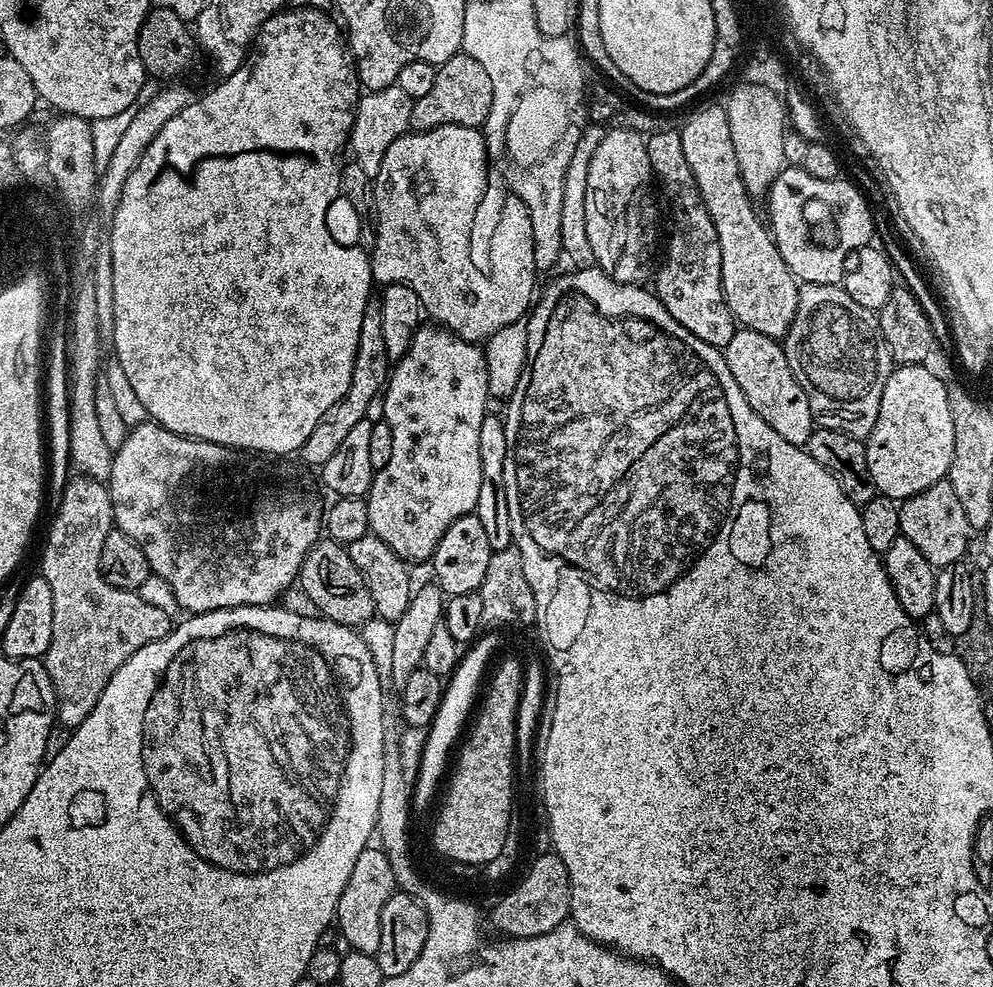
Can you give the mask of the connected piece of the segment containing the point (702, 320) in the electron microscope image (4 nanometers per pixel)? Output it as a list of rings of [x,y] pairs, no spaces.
[[[656,130],[647,137],[648,157],[652,167],[653,177],[664,187],[664,196],[668,199],[668,204],[672,207],[672,229],[668,232],[668,241],[664,244],[664,257],[660,260],[660,265],[656,268],[656,288],[655,295],[660,297],[660,301],[666,306],[666,310],[675,320],[690,334],[702,338],[710,346],[724,349],[730,342],[730,338],[738,330],[735,316],[728,308],[728,303],[724,297],[722,282],[722,254],[718,246],[718,238],[714,230],[714,222],[702,202],[700,192],[696,189],[696,183],[692,177],[690,166],[686,162],[686,154],[682,154],[682,142],[679,131],[662,132]]]

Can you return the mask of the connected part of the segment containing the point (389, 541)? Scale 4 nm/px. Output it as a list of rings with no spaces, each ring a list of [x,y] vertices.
[[[417,327],[406,354],[395,361],[382,393],[384,421],[390,426],[390,434],[394,434],[394,450],[390,462],[375,469],[366,497],[371,535],[386,542],[386,546],[409,562],[427,561],[450,522],[475,513],[478,490],[484,481],[482,458],[478,454],[478,430],[482,430],[486,415],[484,403],[490,400],[484,348],[446,328],[424,327]]]

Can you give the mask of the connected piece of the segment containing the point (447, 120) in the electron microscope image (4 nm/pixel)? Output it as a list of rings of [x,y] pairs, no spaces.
[[[457,54],[437,67],[433,88],[422,98],[412,101],[410,128],[413,132],[428,132],[443,124],[480,128],[488,122],[491,105],[492,87],[486,70],[467,54]]]

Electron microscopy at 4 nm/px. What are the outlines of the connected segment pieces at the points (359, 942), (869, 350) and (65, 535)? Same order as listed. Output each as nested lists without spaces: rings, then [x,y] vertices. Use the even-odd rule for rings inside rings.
[[[380,846],[364,848],[362,854],[358,854],[358,862],[354,862],[354,870],[350,870],[350,882],[346,882],[338,898],[334,917],[335,927],[351,951],[374,954],[378,950],[382,938],[382,906],[386,906],[397,888],[396,872],[388,860],[388,853]]]
[[[801,283],[799,285],[799,290],[800,297],[798,298],[796,313],[790,322],[787,334],[782,337],[784,353],[786,354],[786,362],[790,362],[790,370],[794,370],[794,378],[798,378],[798,386],[802,386],[802,390],[806,390],[806,398],[810,402],[812,419],[817,425],[819,425],[819,427],[842,430],[854,438],[867,441],[868,435],[870,435],[874,430],[874,422],[878,422],[878,406],[882,402],[882,390],[886,386],[888,375],[892,373],[894,367],[892,355],[886,346],[884,335],[880,329],[879,315],[877,315],[873,309],[858,306],[858,302],[854,302],[854,298],[850,298],[850,294],[846,294],[846,290],[840,284]]]
[[[83,474],[74,476],[60,496],[60,505],[57,506],[56,517],[48,528],[38,568],[39,575],[50,582],[50,594],[54,594],[54,630],[50,646],[42,659],[56,695],[56,719],[69,730],[77,728],[90,714],[90,710],[94,710],[112,675],[135,652],[142,650],[142,646],[150,642],[166,638],[174,627],[173,617],[158,610],[158,606],[150,606],[150,602],[142,602],[139,591],[114,586],[100,575],[100,551],[108,533],[114,528],[112,499],[101,481]]]

